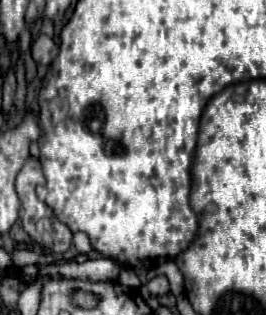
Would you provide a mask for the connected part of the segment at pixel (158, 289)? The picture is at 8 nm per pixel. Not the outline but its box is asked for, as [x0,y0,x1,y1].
[145,276,169,296]

